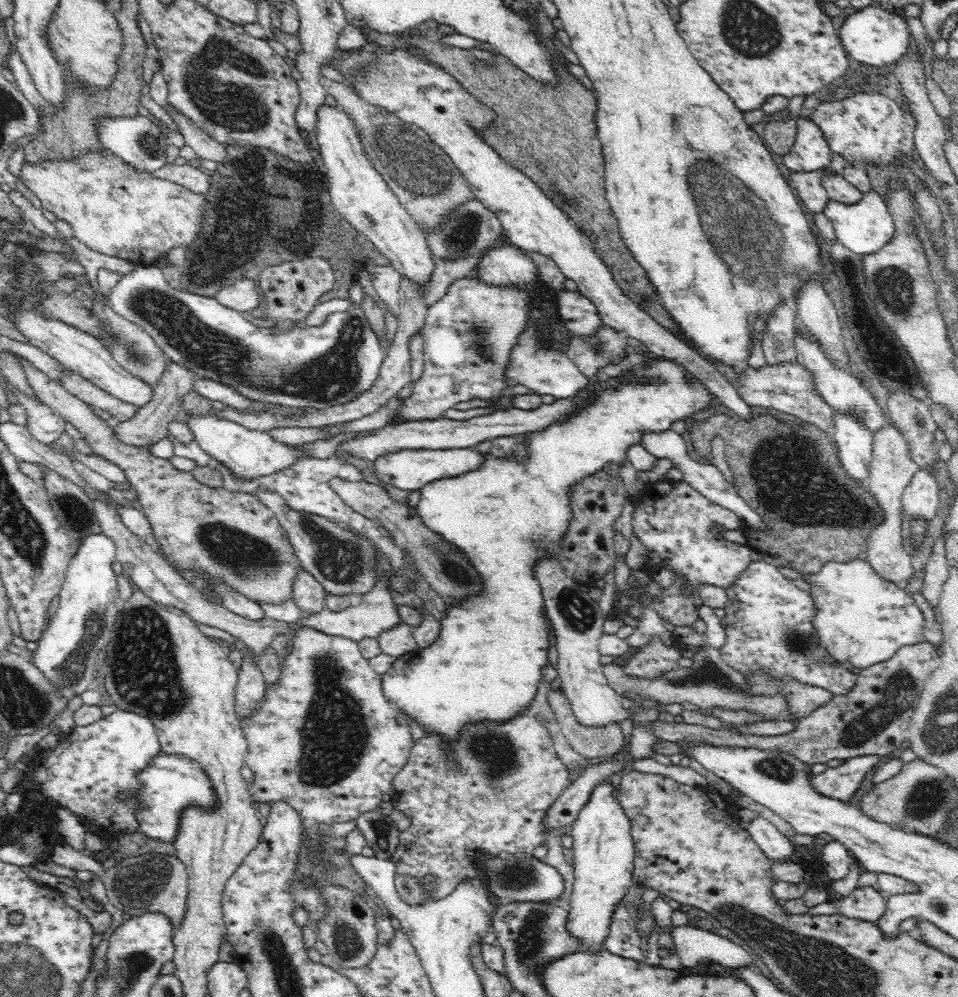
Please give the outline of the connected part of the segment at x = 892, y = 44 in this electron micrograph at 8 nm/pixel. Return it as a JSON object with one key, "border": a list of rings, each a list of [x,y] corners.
{"border":[[[868,6],[848,16],[846,22],[840,26],[839,38],[847,54],[850,54],[854,60],[877,67],[897,63],[907,56],[911,45],[911,34],[906,18],[896,16],[882,8],[874,8],[874,6]]]}

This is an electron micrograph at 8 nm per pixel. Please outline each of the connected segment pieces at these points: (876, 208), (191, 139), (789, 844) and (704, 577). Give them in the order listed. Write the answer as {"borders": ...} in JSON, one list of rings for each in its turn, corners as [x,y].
{"borders":[[[[874,190],[864,193],[856,204],[830,200],[824,214],[834,224],[839,242],[852,250],[855,257],[877,253],[897,233],[896,222],[891,216],[886,199]]],[[[167,107],[166,112],[176,123],[180,134],[184,136],[185,144],[190,146],[198,156],[218,163],[226,158],[225,144],[214,140],[195,122],[179,114],[173,107]]],[[[756,816],[749,823],[744,823],[745,829],[749,832],[752,840],[764,851],[764,854],[776,863],[779,860],[786,860],[794,852],[794,842],[778,831],[778,828],[768,822],[766,818]]],[[[666,482],[652,486],[652,498],[648,510],[634,510],[634,532],[648,548],[650,564],[672,570],[686,580],[684,590],[692,590],[694,584],[712,584],[725,589],[748,570],[754,562],[754,549],[748,544],[732,543],[712,536],[712,524],[722,524],[725,530],[737,530],[740,522],[732,511],[713,504],[708,498],[692,489],[687,482]]]]}

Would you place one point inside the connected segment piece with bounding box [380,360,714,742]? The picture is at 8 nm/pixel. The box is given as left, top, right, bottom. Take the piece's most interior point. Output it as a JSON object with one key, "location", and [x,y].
{"location":[487,665]}

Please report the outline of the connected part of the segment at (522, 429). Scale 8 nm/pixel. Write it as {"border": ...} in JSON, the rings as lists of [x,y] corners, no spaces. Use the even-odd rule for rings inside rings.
{"border":[[[582,394],[582,396],[572,397],[572,400],[547,400],[543,406],[533,411],[520,410],[514,406],[507,407],[506,410],[498,408],[498,412],[494,412],[494,414],[480,416],[474,418],[474,420],[466,420],[466,422],[446,419],[436,422],[393,423],[369,435],[355,437],[342,443],[338,449],[338,456],[363,460],[363,462],[370,462],[373,465],[382,458],[388,458],[392,454],[400,454],[400,452],[472,450],[472,448],[478,448],[484,442],[494,442],[494,440],[498,440],[502,436],[520,436],[520,434],[526,434],[526,432],[544,430],[548,424],[566,420],[566,416],[572,414],[576,408],[580,408],[588,398],[592,398],[592,396]]]}

